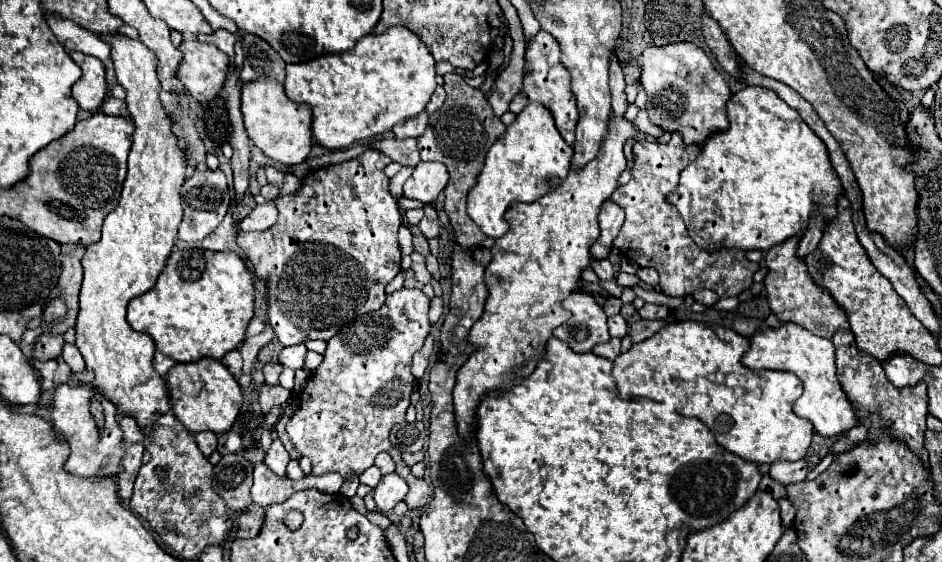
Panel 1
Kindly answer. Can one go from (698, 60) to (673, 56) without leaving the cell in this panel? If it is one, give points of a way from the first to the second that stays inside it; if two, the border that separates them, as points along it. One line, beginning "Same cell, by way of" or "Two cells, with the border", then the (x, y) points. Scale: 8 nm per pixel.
Same cell, by way of (685, 52)

